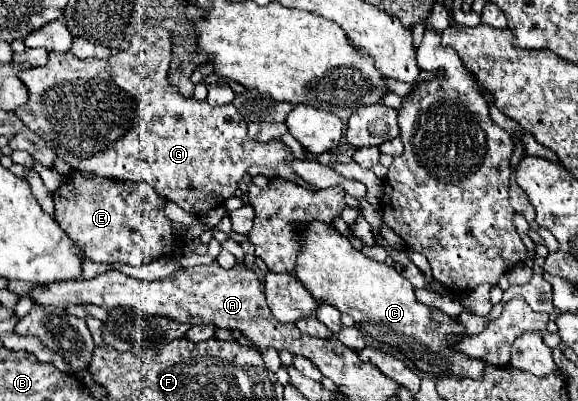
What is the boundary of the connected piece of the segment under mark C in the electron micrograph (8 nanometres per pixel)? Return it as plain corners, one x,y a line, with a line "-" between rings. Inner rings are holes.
313,222
303,228
301,242
303,248
297,258
295,276
305,284
313,298
351,314
355,326
365,336
399,350
425,374
483,380
487,368
485,360
467,358
467,354
455,350
455,344
465,336
465,326
459,318
417,302
413,284
393,266
369,260
363,252
355,250
343,234
323,222
-
449,336
455,336
455,342
449,342

